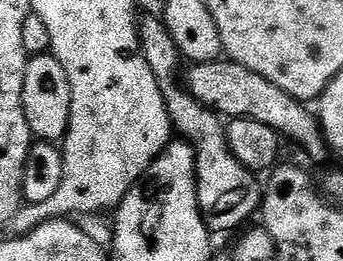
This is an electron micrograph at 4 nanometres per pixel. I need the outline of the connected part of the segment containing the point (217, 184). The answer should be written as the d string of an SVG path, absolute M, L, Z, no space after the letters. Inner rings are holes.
M143 17L138 35L142 41L144 60L148 60L148 68L152 68L152 76L160 84L160 92L164 96L164 104L168 108L173 129L178 130L183 139L194 147L196 160L196 176L198 177L198 208L202 218L211 231L234 230L245 227L250 217L255 217L260 206L260 182L255 175L236 156L232 156L230 141L226 135L227 123L214 110L196 101L189 90L180 81L180 71L184 66L184 59L178 51L176 40L168 32L161 17ZM178 69L179 74L178 74ZM237 226L242 226L238 227Z

